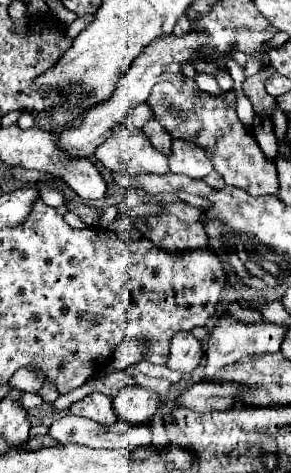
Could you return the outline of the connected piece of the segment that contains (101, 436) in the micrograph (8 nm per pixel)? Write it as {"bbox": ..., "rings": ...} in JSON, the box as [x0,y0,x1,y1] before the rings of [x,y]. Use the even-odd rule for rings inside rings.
{"bbox":[49,416,127,448],"rings":[[[63,416],[49,428],[49,436],[59,444],[75,444],[85,448],[117,448],[119,440],[125,440],[127,424],[115,422],[113,426],[101,426],[89,418]]]}

